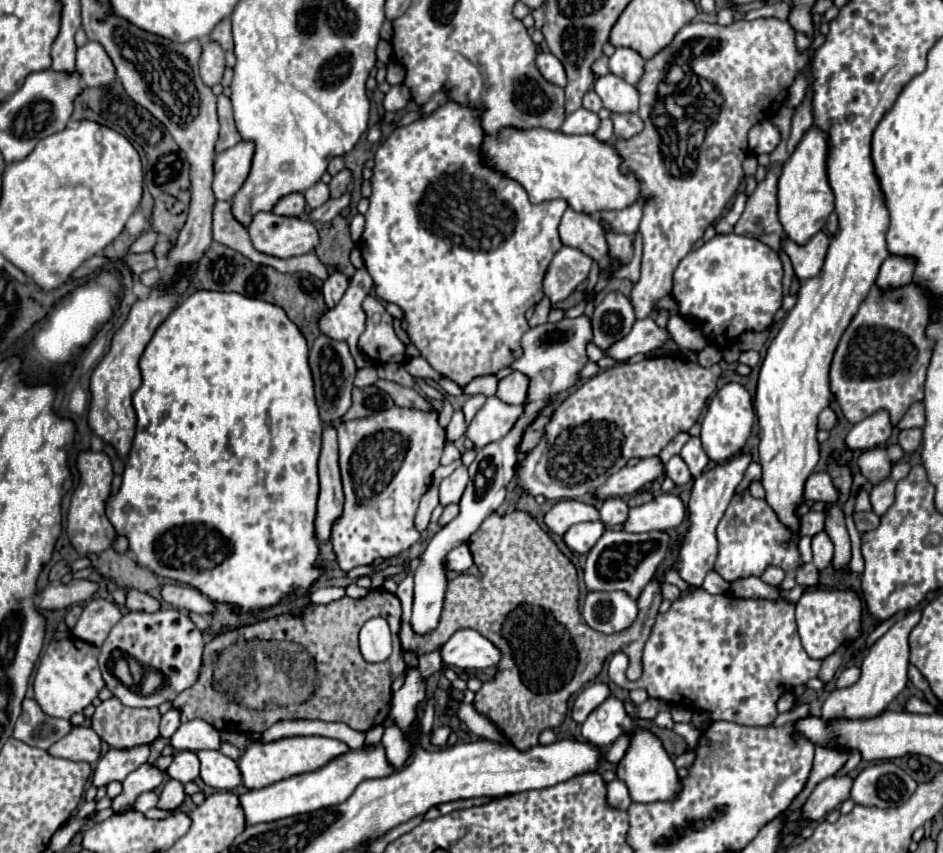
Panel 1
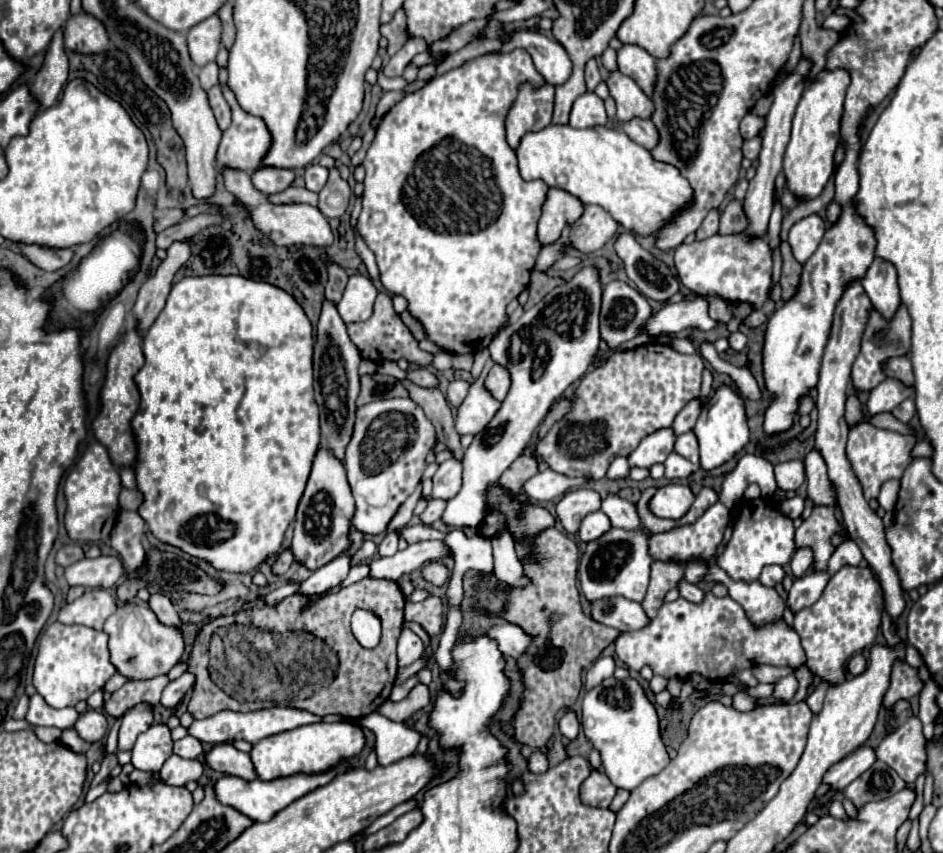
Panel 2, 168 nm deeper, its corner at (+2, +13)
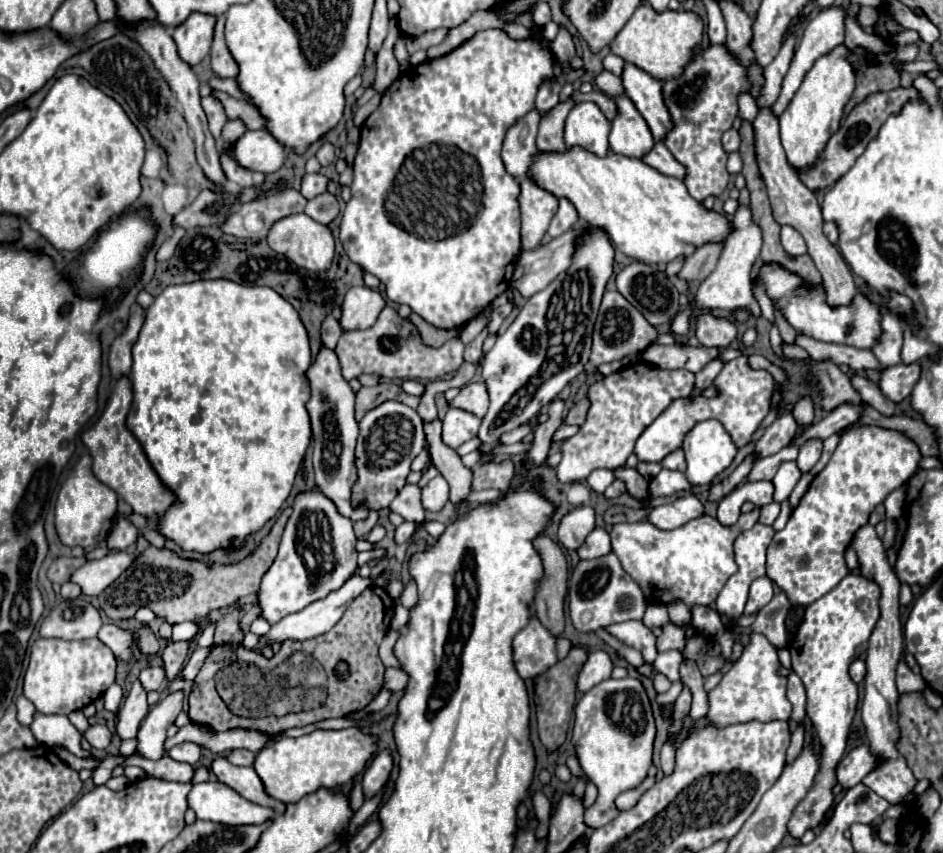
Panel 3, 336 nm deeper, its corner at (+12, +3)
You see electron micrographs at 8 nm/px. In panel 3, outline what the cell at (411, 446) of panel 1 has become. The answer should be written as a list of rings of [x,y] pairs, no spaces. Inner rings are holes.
[[[384,401],[364,415],[360,421],[360,437],[356,445],[358,483],[352,489],[356,503],[368,503],[368,507],[380,511],[392,503],[392,499],[406,485],[412,459],[424,447],[424,429],[420,415],[400,401]]]

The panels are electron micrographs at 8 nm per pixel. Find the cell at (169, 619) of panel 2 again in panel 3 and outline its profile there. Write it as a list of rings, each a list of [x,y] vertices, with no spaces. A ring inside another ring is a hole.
[[[198,629],[198,633],[188,639],[188,641],[180,641],[180,643],[168,643],[166,649],[162,651],[162,659],[164,659],[164,669],[166,669],[166,679],[172,681],[184,667],[184,663],[188,661],[188,655],[190,655],[190,649],[192,649],[192,643],[196,641],[196,637],[200,635],[202,631]]]

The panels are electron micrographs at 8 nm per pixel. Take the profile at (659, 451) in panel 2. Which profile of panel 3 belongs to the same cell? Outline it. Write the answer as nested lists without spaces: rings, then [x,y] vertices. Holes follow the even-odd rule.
[[[740,355],[724,365],[724,369],[714,379],[716,395],[714,397],[680,397],[674,399],[654,421],[644,429],[636,441],[636,455],[640,461],[660,463],[668,453],[678,449],[686,433],[700,421],[716,419],[724,425],[726,433],[732,437],[736,447],[744,447],[752,441],[762,419],[772,409],[772,375],[764,369],[752,369],[748,365],[748,355]]]

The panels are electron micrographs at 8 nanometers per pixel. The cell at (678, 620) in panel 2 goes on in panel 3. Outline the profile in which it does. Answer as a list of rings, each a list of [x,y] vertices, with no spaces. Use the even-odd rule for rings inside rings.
[[[672,623],[662,627],[662,635],[656,641],[658,651],[668,651],[668,649],[684,649],[686,645],[686,627],[676,627]]]

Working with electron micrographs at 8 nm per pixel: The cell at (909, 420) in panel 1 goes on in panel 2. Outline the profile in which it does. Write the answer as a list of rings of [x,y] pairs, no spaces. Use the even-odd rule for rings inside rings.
[[[894,357],[884,367],[886,375],[892,379],[898,379],[906,387],[914,387],[914,375],[912,375],[912,363],[908,357]]]

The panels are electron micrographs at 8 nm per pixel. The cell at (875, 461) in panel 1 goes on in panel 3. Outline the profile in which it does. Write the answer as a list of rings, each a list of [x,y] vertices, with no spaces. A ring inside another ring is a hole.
[[[858,427],[844,433],[828,465],[812,479],[806,495],[794,507],[786,527],[774,533],[772,543],[766,551],[766,577],[772,579],[772,583],[778,585],[794,605],[810,605],[832,591],[850,573],[844,561],[844,551],[852,543],[854,533],[868,523],[868,517],[876,505],[884,503],[884,499],[894,489],[912,477],[912,473],[918,469],[920,459],[922,453],[918,445],[900,431],[882,427]]]

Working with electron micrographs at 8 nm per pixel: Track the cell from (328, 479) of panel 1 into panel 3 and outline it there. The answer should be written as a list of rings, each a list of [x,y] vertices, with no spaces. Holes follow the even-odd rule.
[[[316,489],[300,493],[294,499],[292,515],[280,541],[280,551],[264,573],[256,593],[260,617],[268,623],[276,623],[340,589],[358,569],[356,541],[352,521],[344,519],[336,507],[332,507],[330,499],[324,499]]]

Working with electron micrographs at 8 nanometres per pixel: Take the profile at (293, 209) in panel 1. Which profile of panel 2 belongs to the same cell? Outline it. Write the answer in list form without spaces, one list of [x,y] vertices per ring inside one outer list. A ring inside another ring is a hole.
[[[258,169],[252,173],[252,183],[264,195],[276,195],[294,185],[296,173],[290,169]]]

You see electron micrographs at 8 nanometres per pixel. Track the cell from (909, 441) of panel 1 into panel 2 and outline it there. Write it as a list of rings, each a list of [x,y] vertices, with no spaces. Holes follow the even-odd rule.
[[[906,399],[906,401],[902,401],[902,405],[898,405],[898,407],[892,411],[892,415],[894,415],[898,421],[902,421],[902,423],[910,423],[910,419],[916,415],[914,399]]]

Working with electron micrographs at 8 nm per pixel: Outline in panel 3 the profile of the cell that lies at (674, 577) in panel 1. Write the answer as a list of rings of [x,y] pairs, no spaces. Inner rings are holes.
[[[750,635],[750,645],[744,649],[742,657],[732,665],[724,679],[708,691],[708,723],[720,729],[748,721],[788,721],[792,703],[786,697],[786,677],[782,677],[778,669],[780,661],[776,647],[772,647],[764,635]]]

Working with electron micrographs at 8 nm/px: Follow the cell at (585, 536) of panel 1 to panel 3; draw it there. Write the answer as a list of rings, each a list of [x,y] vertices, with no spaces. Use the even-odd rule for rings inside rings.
[[[596,527],[588,539],[584,541],[584,545],[578,549],[580,559],[596,559],[596,557],[604,557],[612,551],[610,547],[610,535],[606,533],[606,529]]]

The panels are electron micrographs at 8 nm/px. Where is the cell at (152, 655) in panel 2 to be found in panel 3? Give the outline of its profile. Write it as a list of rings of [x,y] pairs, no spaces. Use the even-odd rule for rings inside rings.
[[[108,623],[108,625],[102,625],[98,631],[98,639],[104,645],[108,645],[118,659],[122,659],[122,661],[130,659],[130,647],[134,645],[134,633],[122,629],[114,623]]]

